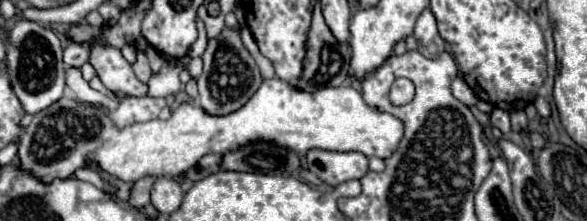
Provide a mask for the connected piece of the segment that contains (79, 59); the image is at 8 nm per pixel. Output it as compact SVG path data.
M71 42L63 50L63 62L71 68L81 68L89 60L89 46L87 44L75 44Z

